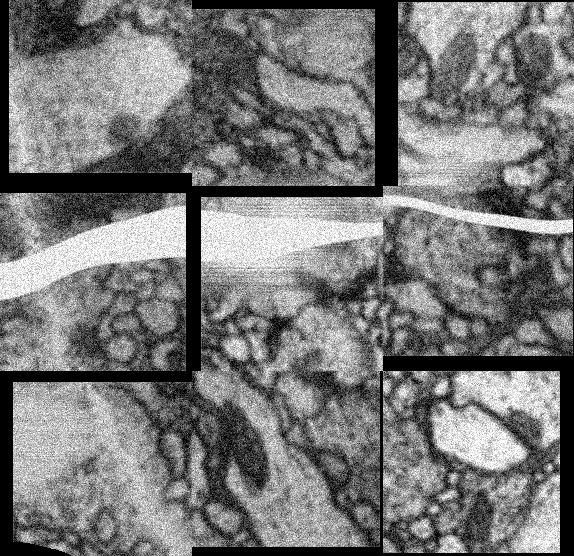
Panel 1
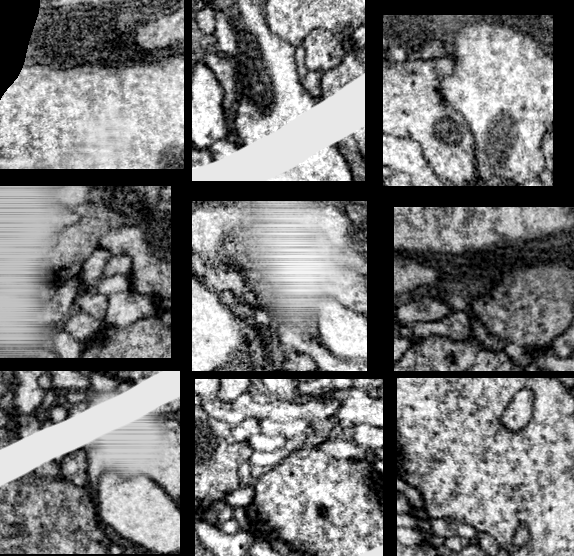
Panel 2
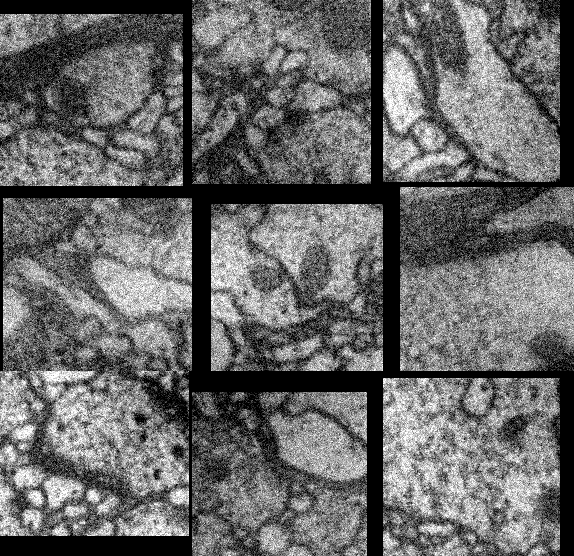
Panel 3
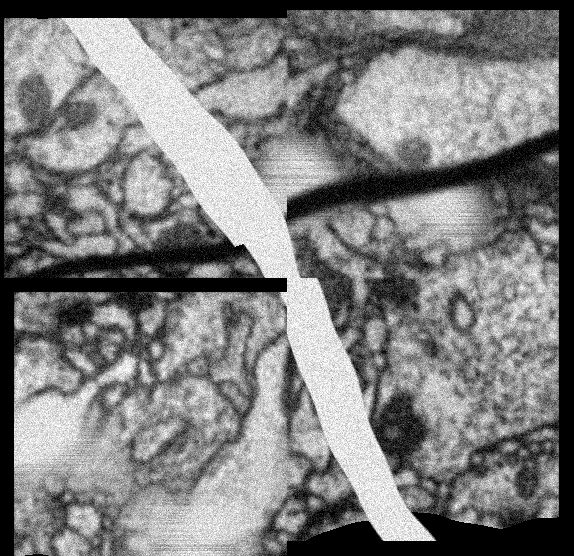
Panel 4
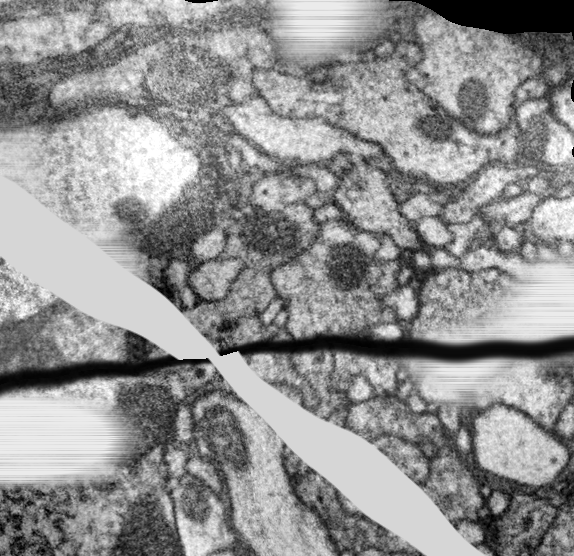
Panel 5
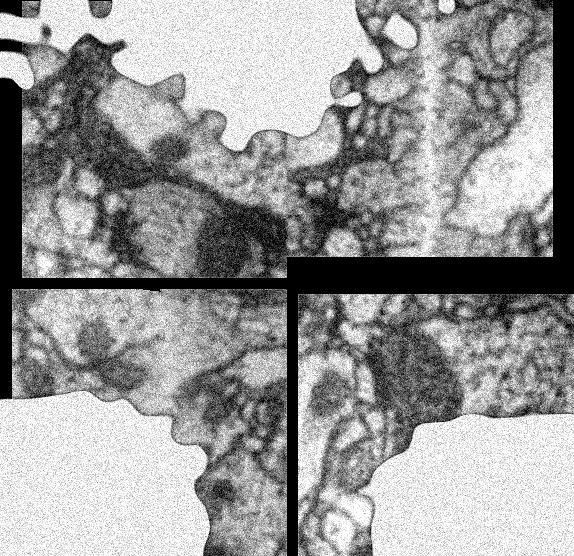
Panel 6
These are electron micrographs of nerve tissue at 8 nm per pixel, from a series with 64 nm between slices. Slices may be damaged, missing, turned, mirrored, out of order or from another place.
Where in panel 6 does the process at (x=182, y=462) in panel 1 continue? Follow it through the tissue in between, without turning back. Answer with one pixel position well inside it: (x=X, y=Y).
(x=376, y=420)

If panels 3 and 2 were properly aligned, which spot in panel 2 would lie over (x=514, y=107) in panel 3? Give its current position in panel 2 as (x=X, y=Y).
(x=328, y=175)

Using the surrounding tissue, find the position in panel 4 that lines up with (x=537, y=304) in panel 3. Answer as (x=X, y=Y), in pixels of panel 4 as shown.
(x=413, y=109)

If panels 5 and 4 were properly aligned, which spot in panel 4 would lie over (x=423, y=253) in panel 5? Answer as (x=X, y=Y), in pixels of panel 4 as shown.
(x=104, y=241)

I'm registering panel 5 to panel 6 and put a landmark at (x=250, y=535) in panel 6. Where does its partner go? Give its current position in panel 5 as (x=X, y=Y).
(x=321, y=314)

